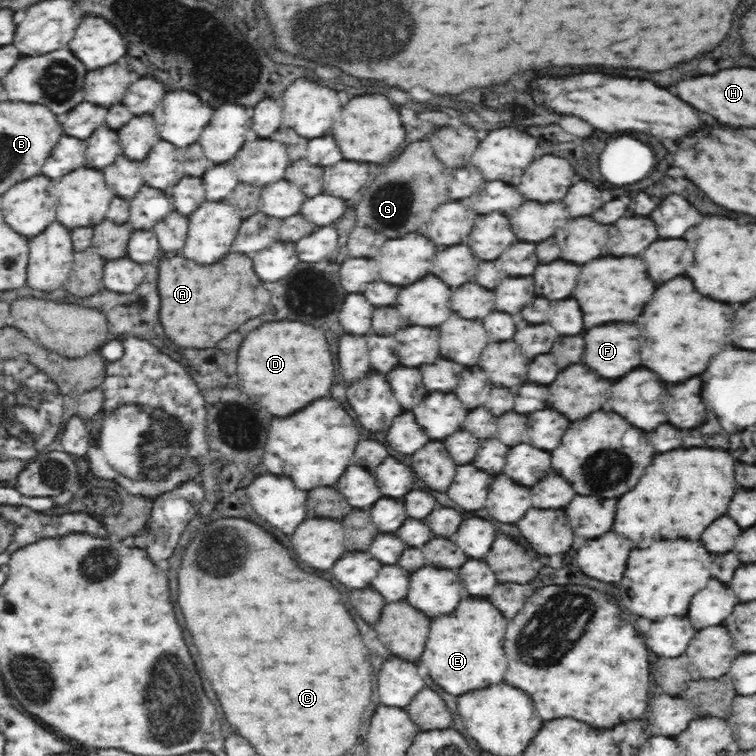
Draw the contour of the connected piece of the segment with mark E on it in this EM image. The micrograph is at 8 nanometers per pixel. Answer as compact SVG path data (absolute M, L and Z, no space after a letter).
M462 600L458 610L448 616L434 618L430 636L422 654L422 664L428 668L432 680L448 694L460 696L490 684L498 684L506 674L506 652L502 648L506 618L484 600Z

